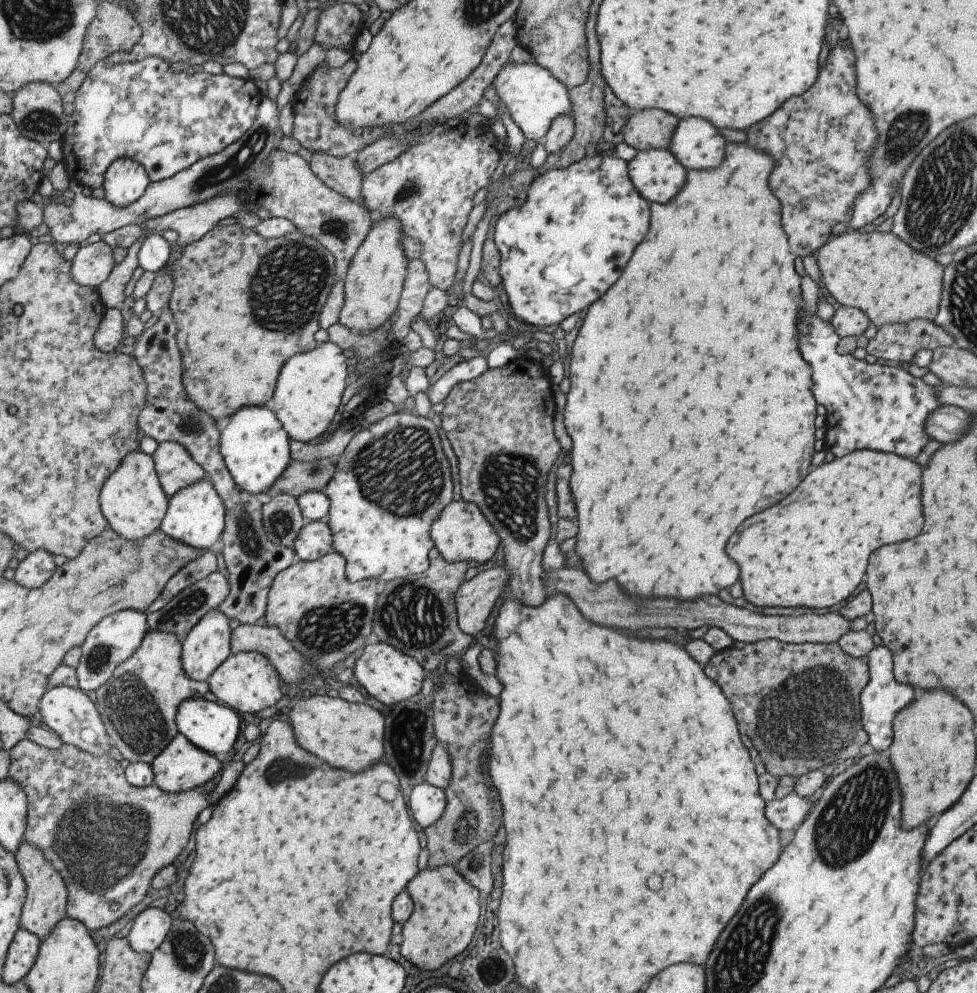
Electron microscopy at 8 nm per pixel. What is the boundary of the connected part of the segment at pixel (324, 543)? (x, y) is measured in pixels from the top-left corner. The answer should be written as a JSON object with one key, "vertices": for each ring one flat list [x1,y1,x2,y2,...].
{"vertices":[[305,521,297,532,292,550,300,561,312,561,331,550,331,533,326,521]]}

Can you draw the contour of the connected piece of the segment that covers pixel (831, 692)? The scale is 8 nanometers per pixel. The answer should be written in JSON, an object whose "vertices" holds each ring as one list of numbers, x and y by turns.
{"vertices":[[775,639,757,641,756,643,744,643,715,652,710,656,707,663,701,666,705,676,708,676,729,701,732,715,738,726,738,733,747,735,752,746,759,755,759,760,805,760,805,766,764,766,765,772,777,778,787,775,793,779,801,776,802,773,817,769,830,762,837,763,840,759,849,758,849,746,865,744,868,736,860,723,860,706,858,705,858,694,867,684,868,666,865,660,856,659,846,655,835,643,782,643]]}

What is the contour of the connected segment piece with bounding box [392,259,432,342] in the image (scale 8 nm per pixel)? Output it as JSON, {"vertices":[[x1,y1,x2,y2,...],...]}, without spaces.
{"vertices":[[411,259,406,266,404,281,398,300,397,320,392,325,395,341,400,341,409,331,409,323,420,314,423,301,432,286,421,259]]}

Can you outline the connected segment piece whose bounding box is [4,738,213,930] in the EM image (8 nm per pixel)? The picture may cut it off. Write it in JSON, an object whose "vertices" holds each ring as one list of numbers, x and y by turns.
{"vertices":[[25,738,21,739,19,743,16,745,13,745,11,749,9,750,10,756,11,756,11,764,9,766,8,770,8,775,4,779,11,779,14,780,15,782,18,782,22,788,24,789,25,796,28,796,28,826,27,830,25,830,24,835,25,835,25,842,28,842,30,845,33,845,34,847,37,847,39,850,41,850,42,855,52,864,52,867,55,869,55,866,59,866,59,864,63,864,63,860,55,854,55,850,53,850,53,840,55,840,55,828,57,828,57,824,59,824,59,820,73,808,73,806,77,806,77,804,81,804,81,802,87,802,87,804,91,804,91,802,95,802,95,804,101,804,101,806,125,806,129,812,137,812,137,814,141,814,143,818,147,818,147,830,145,830,145,854,141,854,141,858,137,860,137,864,125,874,125,876,119,876,109,888,105,888,103,886,103,900,99,900,99,912,97,914,85,914,85,910,87,910,87,904,85,906,77,906,77,904,71,904,71,902,68,901,68,896,67,896,67,902,66,902,66,915,68,917,71,917,72,919,78,920,86,929,89,930,99,930,99,928,103,928,103,926,109,926,109,924,113,924,115,920,119,920,121,916,125,916,135,904,139,904,140,900,144,900,146,897,146,892,150,888,150,880,153,878,153,875,159,870,162,869,164,866,171,865,172,862,174,862,175,858,177,858,177,855,181,850,183,850,183,847,185,844,187,844,187,840,189,840,189,834,191,834,191,828,193,828,193,821,196,819,198,814,205,808,207,807,207,799,209,797,209,794,213,790,207,790,209,789,208,787,205,788,203,787,197,787,196,789,191,789,190,791,181,791,181,792,165,792,162,791,158,786,155,786,154,784,147,785,146,787,143,788,137,788,137,787,132,787,127,781,126,778,124,777,124,772,121,766,119,766,119,763,113,759,109,754,107,755,101,755,100,757,94,757,91,756,89,753,83,752,81,749,78,749,77,747,74,747,73,745,67,744,67,743,62,743,62,745,59,748,56,749,48,749,47,747,42,747,41,745,35,744,33,741,27,740]]}

